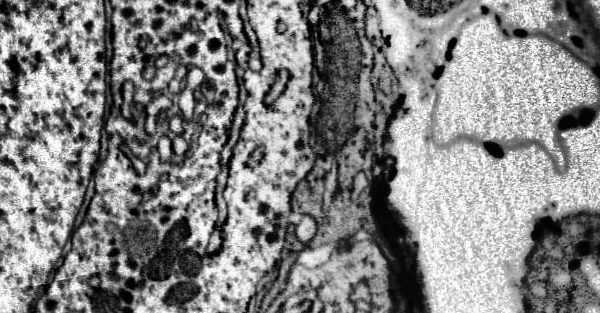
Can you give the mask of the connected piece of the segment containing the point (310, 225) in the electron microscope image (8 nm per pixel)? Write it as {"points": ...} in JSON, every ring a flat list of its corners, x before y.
{"points":[[303,215,303,219,299,221,299,225,295,227,295,235,301,243,309,243,317,233,317,223,311,215]]}

